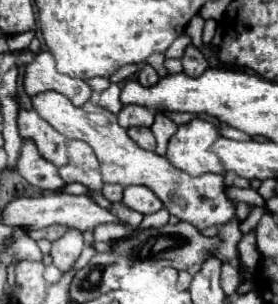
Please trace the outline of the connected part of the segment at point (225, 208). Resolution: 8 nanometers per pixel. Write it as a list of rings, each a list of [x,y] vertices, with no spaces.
[[[45,91],[35,95],[33,99],[35,111],[61,135],[67,139],[79,139],[91,145],[95,151],[99,165],[101,165],[101,175],[103,183],[119,183],[123,187],[129,185],[143,185],[151,189],[161,203],[167,207],[167,211],[175,217],[179,217],[185,223],[191,223],[195,229],[205,229],[211,225],[225,225],[227,221],[233,219],[235,215],[235,205],[225,197],[225,179],[215,173],[205,173],[199,177],[191,177],[185,171],[173,167],[165,157],[159,157],[151,151],[139,149],[135,141],[127,137],[127,131],[119,127],[117,115],[95,105],[95,103],[85,103],[81,107],[75,107],[67,97],[63,97],[57,91]]]

